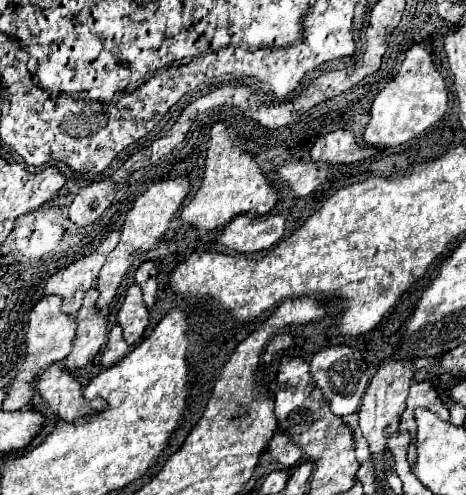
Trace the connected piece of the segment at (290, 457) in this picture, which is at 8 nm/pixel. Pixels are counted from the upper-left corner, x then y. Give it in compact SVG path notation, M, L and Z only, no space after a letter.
M274 434L268 444L268 454L274 458L274 462L282 464L284 468L294 466L302 458L302 450L294 446L284 434Z

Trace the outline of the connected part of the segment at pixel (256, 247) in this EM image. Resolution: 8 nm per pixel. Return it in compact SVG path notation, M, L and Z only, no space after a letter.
M242 214L236 216L224 228L224 232L218 236L218 242L240 254L268 250L282 240L284 222L286 218L282 214L264 214L264 216Z

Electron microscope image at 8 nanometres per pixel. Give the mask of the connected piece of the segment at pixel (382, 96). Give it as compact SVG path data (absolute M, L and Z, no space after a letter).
M414 44L408 52L406 58L400 66L400 72L396 74L394 80L386 84L384 90L380 90L372 102L370 109L370 120L366 130L364 130L364 142L374 148L392 148L400 146L432 124L436 124L448 104L448 94L444 86L444 78L440 72L434 68L430 54L420 46Z

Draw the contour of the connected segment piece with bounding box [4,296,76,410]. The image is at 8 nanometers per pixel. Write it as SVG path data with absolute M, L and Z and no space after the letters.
M44 296L28 314L28 322L26 322L26 356L22 360L22 364L16 370L14 380L10 382L10 386L6 388L6 400L4 400L4 410L22 410L24 406L28 406L34 386L30 384L36 376L40 376L44 372L44 368L48 368L54 362L60 362L68 356L72 340L74 340L74 330L76 330L76 320L74 316L66 316L60 312L62 306L62 298L60 296Z

